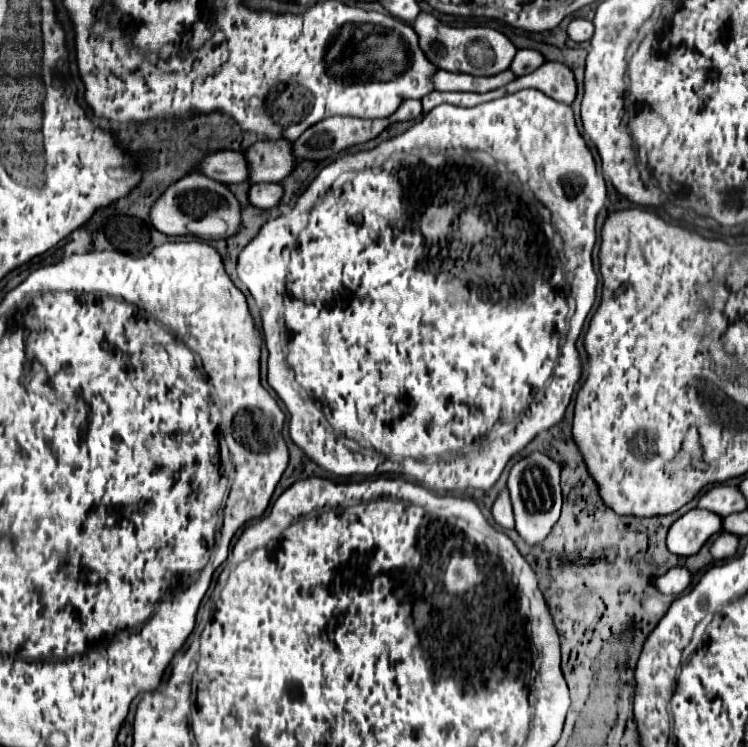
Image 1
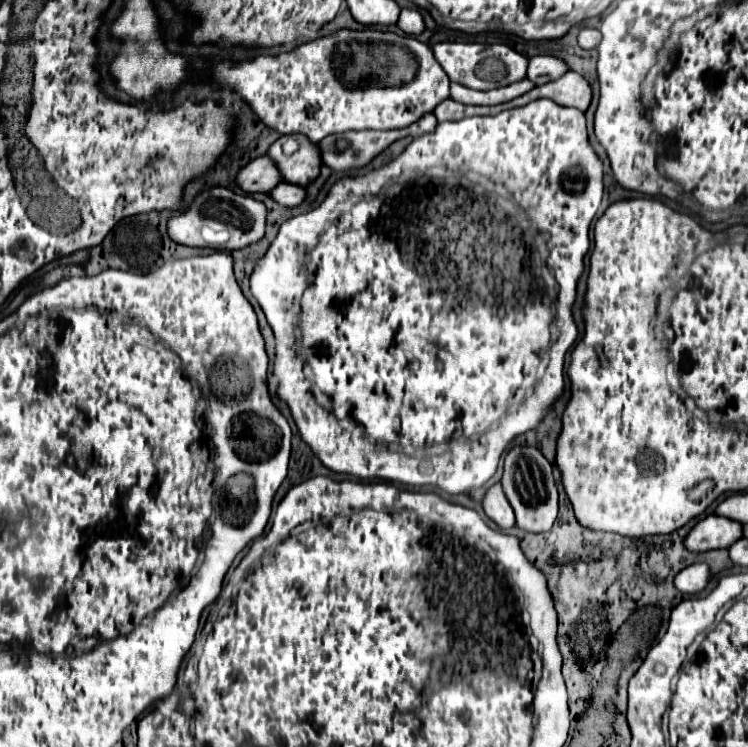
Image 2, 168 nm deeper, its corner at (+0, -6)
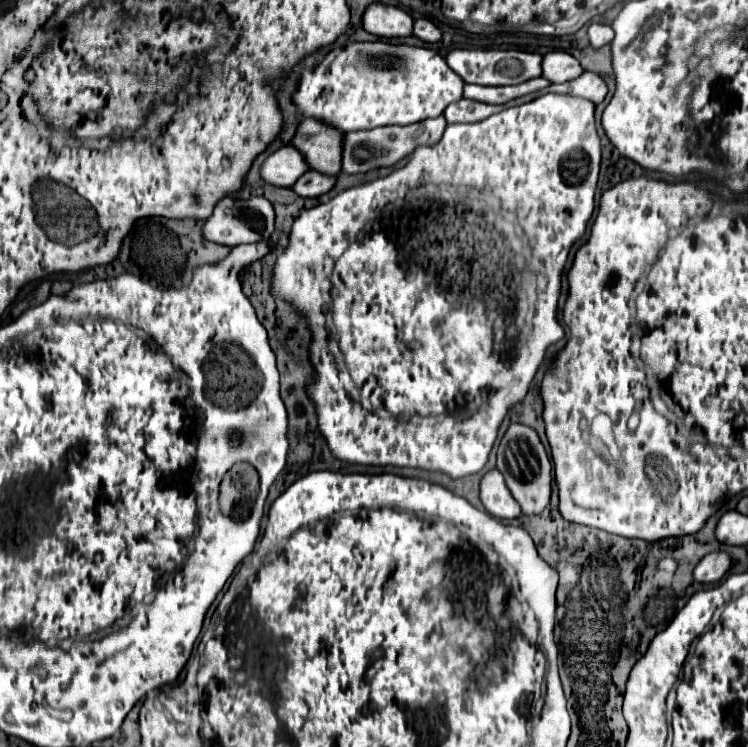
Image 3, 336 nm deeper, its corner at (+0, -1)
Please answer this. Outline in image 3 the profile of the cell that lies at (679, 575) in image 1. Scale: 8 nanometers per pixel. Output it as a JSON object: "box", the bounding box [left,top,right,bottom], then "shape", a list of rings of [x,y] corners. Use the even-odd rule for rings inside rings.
{"box":[694,552,732,582],"shape":[[[712,552],[700,560],[700,564],[694,568],[694,580],[698,582],[718,582],[722,576],[730,570],[732,558],[726,552]]]}

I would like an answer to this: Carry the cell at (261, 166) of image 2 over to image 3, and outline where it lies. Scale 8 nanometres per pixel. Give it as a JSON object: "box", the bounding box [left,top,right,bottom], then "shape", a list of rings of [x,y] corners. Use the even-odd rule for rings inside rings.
{"box":[260,146,308,186],"shape":[[[284,146],[276,150],[260,168],[262,178],[274,186],[292,186],[304,172],[308,172],[308,164],[298,148]]]}

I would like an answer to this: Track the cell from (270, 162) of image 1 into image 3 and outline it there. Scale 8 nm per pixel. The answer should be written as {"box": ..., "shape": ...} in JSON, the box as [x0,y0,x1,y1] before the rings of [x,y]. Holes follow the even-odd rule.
{"box":[292,118,344,174],"shape":[[[308,118],[300,124],[292,146],[296,146],[312,170],[324,174],[338,174],[342,170],[342,142],[344,132],[330,124]]]}

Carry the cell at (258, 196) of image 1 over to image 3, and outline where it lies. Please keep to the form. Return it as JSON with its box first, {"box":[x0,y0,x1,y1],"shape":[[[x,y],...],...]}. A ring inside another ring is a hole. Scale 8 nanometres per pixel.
{"box":[292,170,336,198],"shape":[[[308,170],[304,176],[300,176],[300,180],[292,188],[296,194],[300,194],[304,198],[316,198],[320,194],[326,194],[334,184],[336,184],[336,176]]]}

